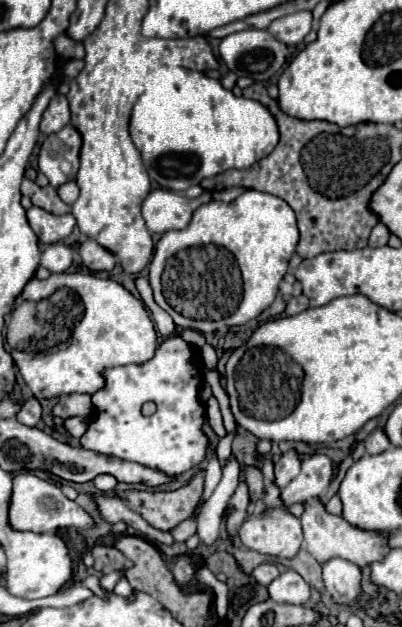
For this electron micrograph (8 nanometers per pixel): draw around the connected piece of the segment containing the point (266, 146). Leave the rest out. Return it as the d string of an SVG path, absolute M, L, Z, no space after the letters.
M184 67L164 69L134 103L130 137L142 153L152 181L164 189L186 191L226 169L244 169L272 153L280 131L260 101L236 97L218 79Z

